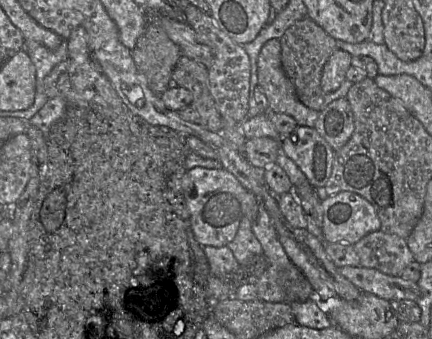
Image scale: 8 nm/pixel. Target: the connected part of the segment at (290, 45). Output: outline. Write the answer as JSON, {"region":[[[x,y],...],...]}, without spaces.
{"region":[[[308,16],[291,25],[279,40],[282,66],[293,82],[299,100],[313,110],[322,111],[325,108],[324,98],[327,94],[321,88],[321,77],[327,60],[339,49],[337,40]]]}

